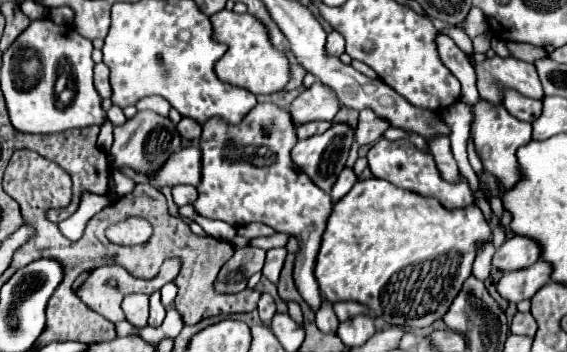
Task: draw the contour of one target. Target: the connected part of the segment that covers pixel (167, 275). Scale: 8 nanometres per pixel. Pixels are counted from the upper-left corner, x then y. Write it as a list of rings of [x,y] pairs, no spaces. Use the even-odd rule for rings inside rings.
[[[168,258],[168,260],[162,264],[158,276],[154,276],[152,280],[134,278],[134,276],[130,276],[122,266],[116,266],[116,264],[112,264],[112,266],[102,266],[102,268],[96,268],[96,270],[92,270],[92,272],[84,272],[84,274],[74,282],[74,290],[78,288],[78,284],[82,284],[82,280],[86,280],[86,282],[76,290],[76,296],[78,296],[90,310],[94,310],[96,314],[104,316],[106,320],[110,320],[110,322],[122,322],[122,320],[126,320],[126,316],[124,316],[124,312],[122,312],[122,308],[120,308],[124,296],[126,296],[126,294],[148,294],[148,296],[150,296],[152,292],[160,290],[164,284],[168,284],[176,278],[176,274],[178,274],[178,262],[180,262],[178,258]]]

